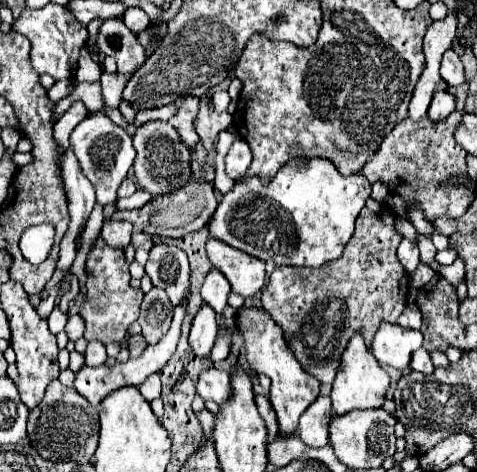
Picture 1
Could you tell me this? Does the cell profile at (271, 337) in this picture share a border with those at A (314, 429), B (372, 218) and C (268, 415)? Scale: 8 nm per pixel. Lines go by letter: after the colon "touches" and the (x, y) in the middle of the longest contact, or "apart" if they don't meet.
A: touches (303, 412)
B: touches (288, 347)
C: touches (275, 414)

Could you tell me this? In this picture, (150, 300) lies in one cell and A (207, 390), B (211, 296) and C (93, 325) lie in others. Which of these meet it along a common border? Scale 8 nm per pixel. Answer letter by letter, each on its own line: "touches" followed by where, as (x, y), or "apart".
A: apart
B: apart
C: touches (140, 307)

